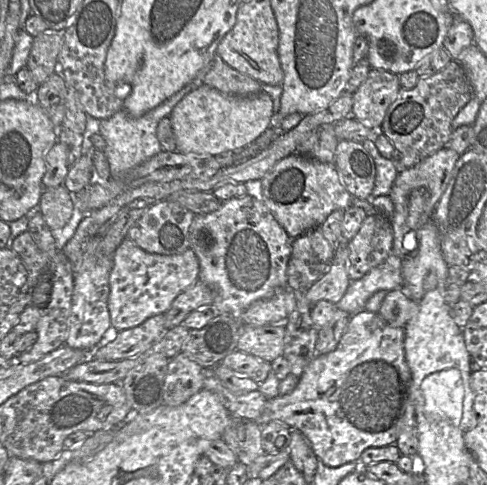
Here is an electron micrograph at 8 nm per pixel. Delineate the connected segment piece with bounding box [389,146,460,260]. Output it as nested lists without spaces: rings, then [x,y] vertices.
[[[445,146],[444,148],[436,151],[434,154],[422,159],[415,166],[401,169],[399,171],[389,193],[389,196],[394,204],[394,214],[390,221],[393,229],[392,252],[394,251],[401,260],[403,260],[404,257],[409,253],[409,251],[407,251],[403,247],[403,240],[405,235],[411,230],[410,227],[408,227],[407,219],[409,217],[409,198],[412,191],[418,188],[425,188],[427,191],[423,210],[419,217],[418,228],[420,229],[425,223],[433,220],[436,206],[442,198],[451,180],[452,172],[459,158],[460,154],[458,154],[455,150],[449,148],[448,146]]]

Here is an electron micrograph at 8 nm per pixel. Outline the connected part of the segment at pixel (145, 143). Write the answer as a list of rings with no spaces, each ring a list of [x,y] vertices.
[[[193,83],[187,84],[183,89],[140,117],[132,117],[125,110],[121,110],[108,119],[100,120],[100,134],[106,142],[104,153],[113,180],[124,181],[134,168],[162,151],[157,138],[159,121],[164,117],[169,117],[173,108],[194,89],[196,87]]]

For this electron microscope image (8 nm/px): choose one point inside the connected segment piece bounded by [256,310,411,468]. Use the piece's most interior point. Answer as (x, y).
(353, 398)

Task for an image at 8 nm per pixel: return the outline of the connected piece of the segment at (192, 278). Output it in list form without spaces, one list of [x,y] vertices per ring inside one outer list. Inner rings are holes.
[[[125,238],[113,254],[109,278],[111,326],[120,332],[137,327],[152,316],[166,313],[175,298],[195,284],[198,276],[199,260],[191,248],[177,255],[160,255],[146,252]]]

